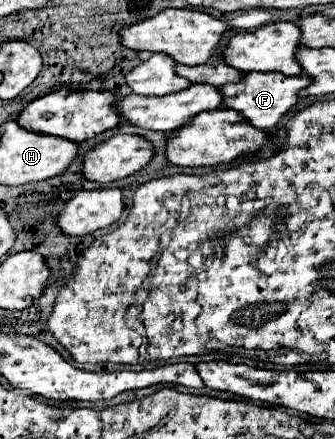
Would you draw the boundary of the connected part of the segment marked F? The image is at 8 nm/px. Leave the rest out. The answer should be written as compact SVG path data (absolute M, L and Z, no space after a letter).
M247 73L239 83L229 83L223 85L223 105L235 111L241 111L251 125L259 129L271 129L275 127L285 113L297 105L299 93L309 87L311 79L307 75L297 75L297 77L287 77L281 73Z

